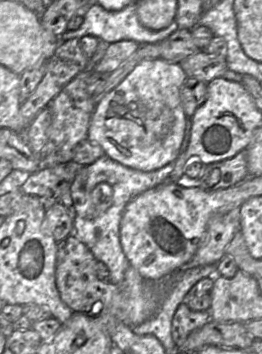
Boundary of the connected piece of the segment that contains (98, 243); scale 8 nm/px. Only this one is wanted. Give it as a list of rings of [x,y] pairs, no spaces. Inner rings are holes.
[[[105,154],[94,163],[78,169],[71,184],[71,196],[75,210],[73,235],[90,249],[97,261],[107,266],[111,283],[120,285],[126,270],[131,266],[120,243],[120,222],[125,207],[141,193],[169,181],[169,176],[175,166],[174,163],[155,171],[143,172],[123,166]],[[100,183],[109,184],[113,190],[112,205],[104,213],[97,212],[92,201],[92,191]]]

